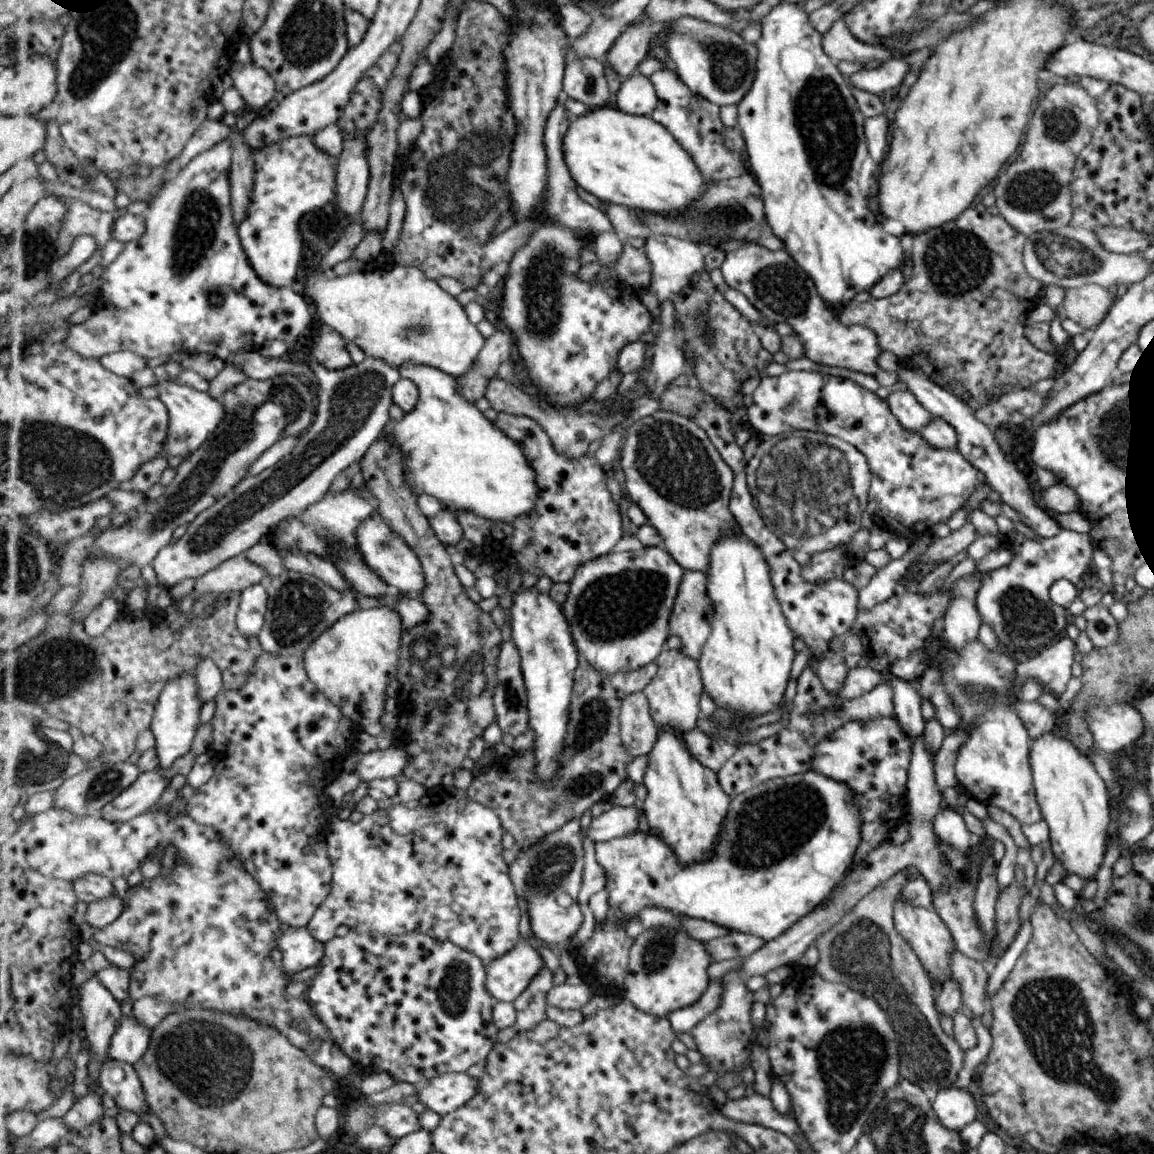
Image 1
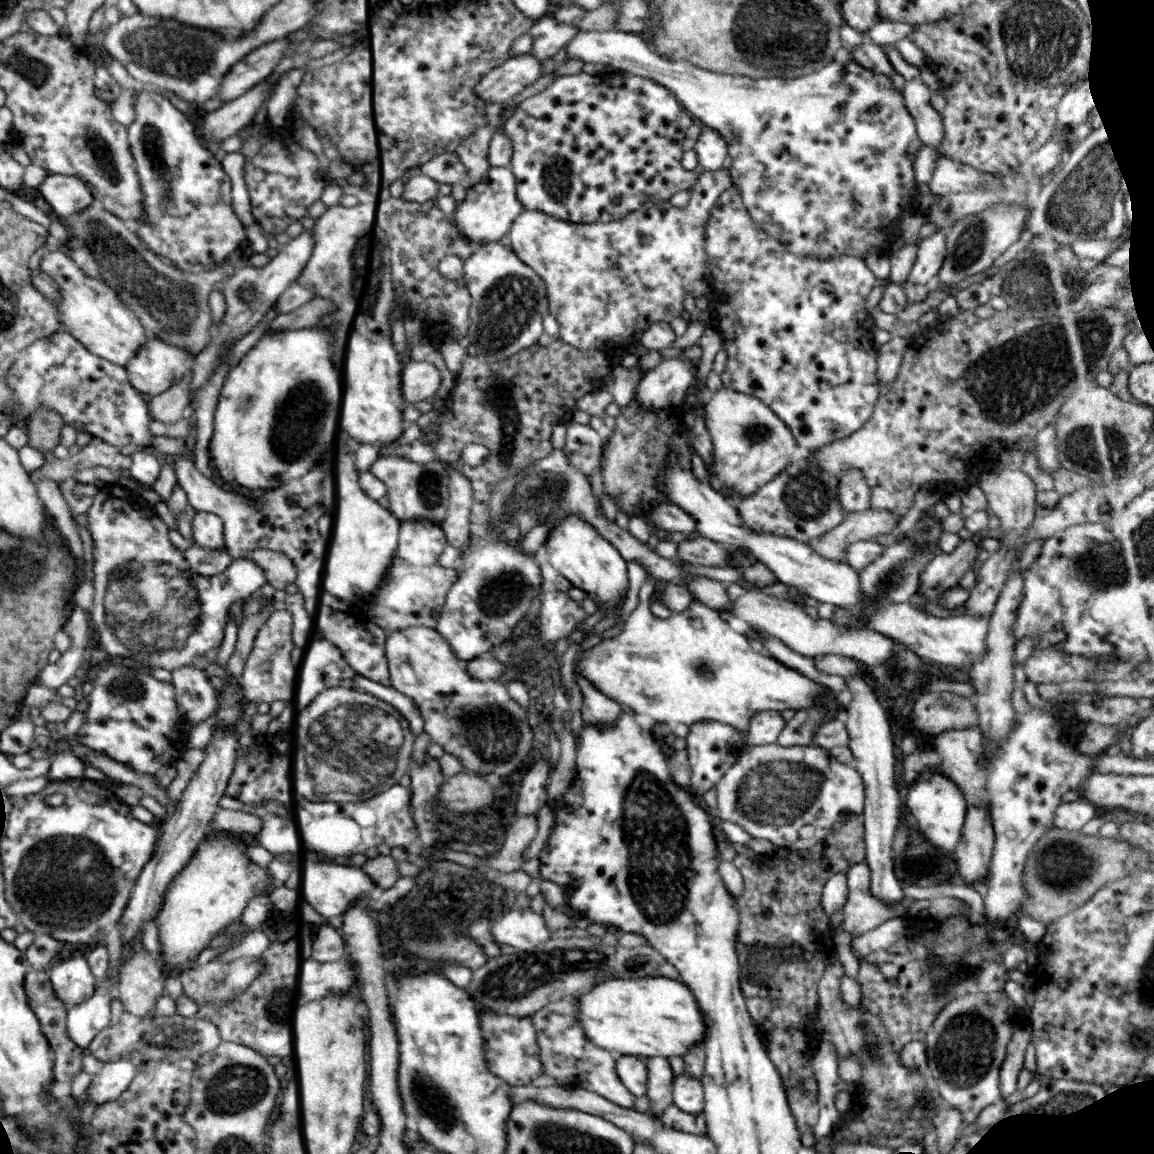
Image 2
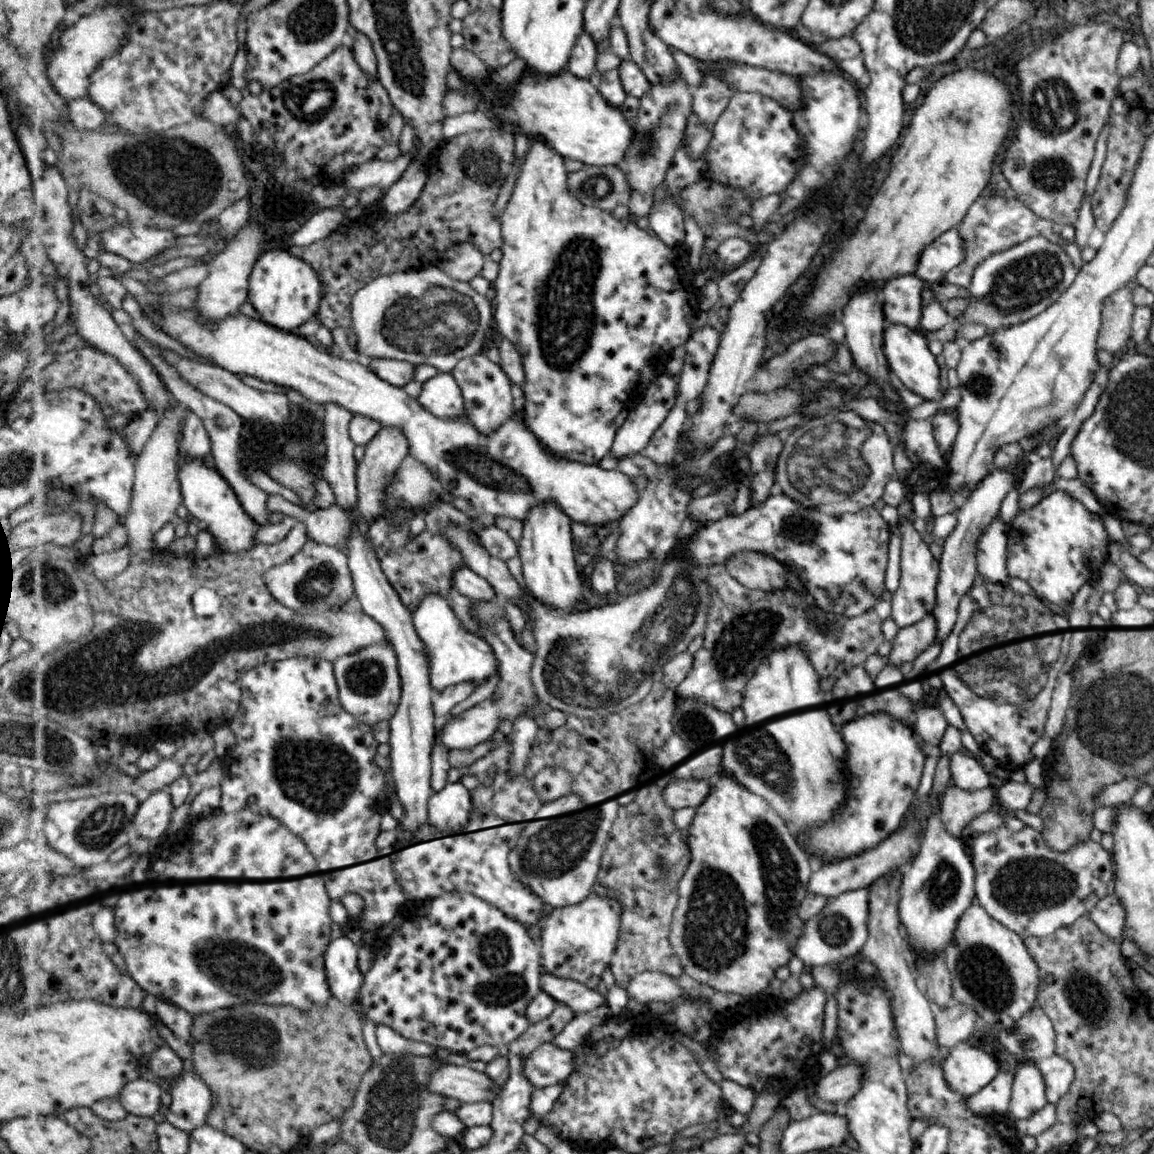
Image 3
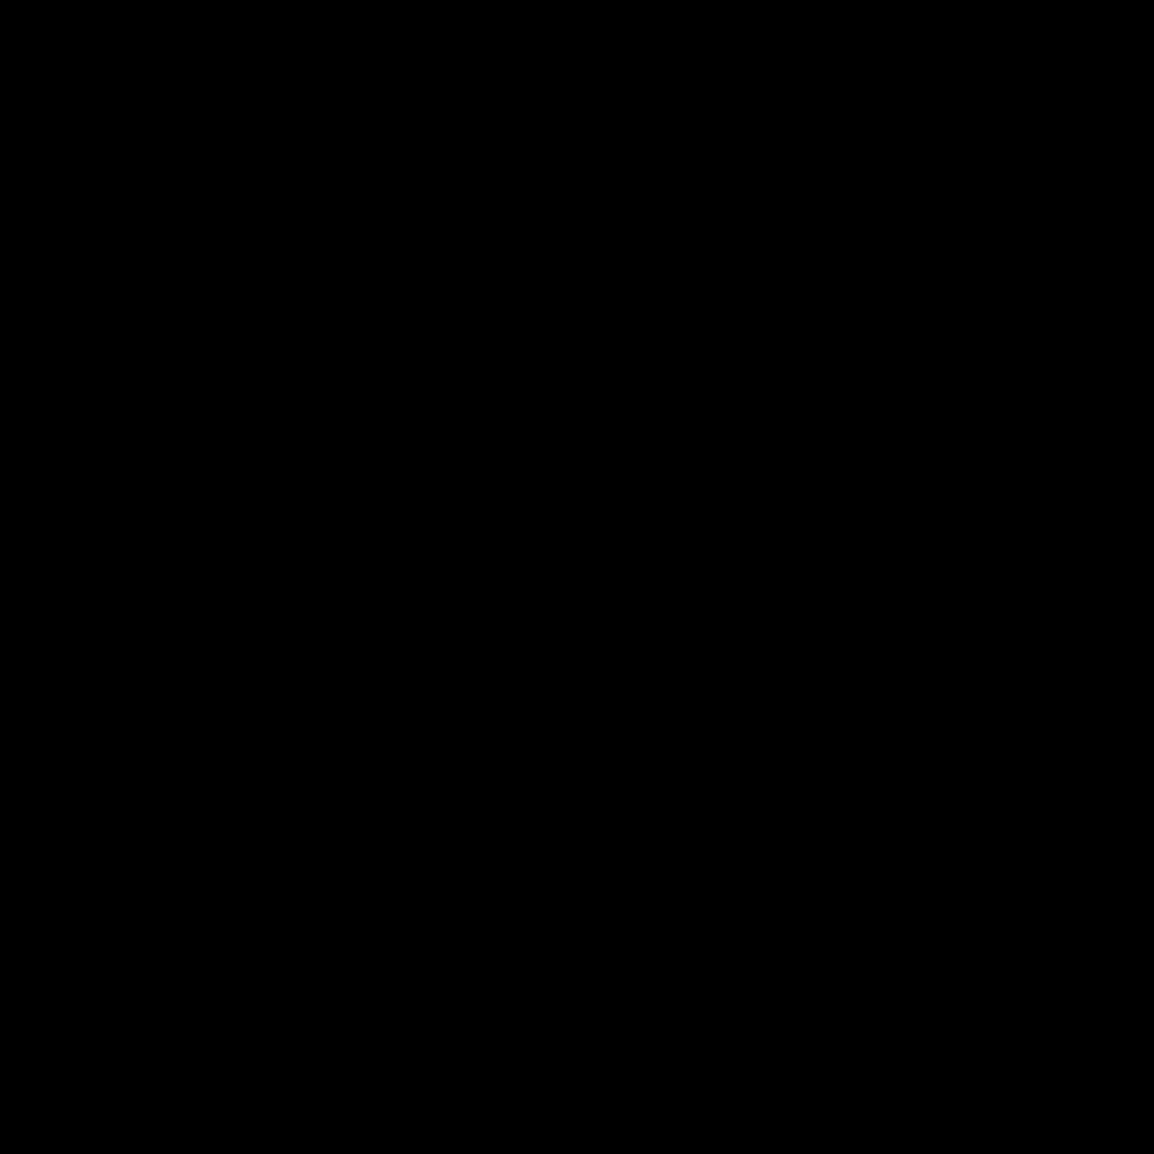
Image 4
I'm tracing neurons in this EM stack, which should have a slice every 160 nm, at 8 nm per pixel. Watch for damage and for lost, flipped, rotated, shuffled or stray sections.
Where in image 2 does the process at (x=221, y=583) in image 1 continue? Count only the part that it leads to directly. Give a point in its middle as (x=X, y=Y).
(x=868, y=523)

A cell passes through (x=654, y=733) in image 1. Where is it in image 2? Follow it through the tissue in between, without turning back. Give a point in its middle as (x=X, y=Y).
(x=455, y=530)

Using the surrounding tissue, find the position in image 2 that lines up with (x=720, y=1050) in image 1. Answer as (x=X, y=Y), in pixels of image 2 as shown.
(x=298, y=180)

